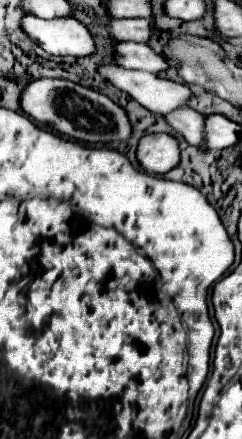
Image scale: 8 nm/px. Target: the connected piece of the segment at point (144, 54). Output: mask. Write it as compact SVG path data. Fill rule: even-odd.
M117 42L113 46L113 60L123 68L145 70L145 72L161 72L167 68L167 62L161 54L155 54L147 44L139 42Z

